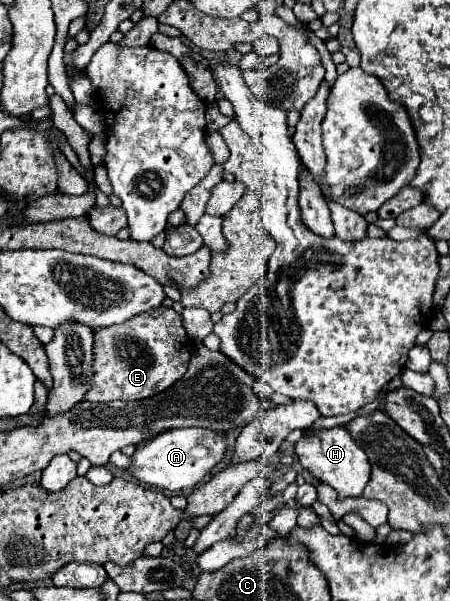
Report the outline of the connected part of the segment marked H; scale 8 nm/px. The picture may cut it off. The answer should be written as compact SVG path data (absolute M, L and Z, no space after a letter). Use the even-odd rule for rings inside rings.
M334 426L334 428L322 428L310 436L302 436L296 444L294 444L294 452L302 464L302 468L306 468L314 478L318 478L320 482L330 484L340 498L348 498L348 496L360 496L364 486L370 480L370 462L368 456L364 454L362 448L356 446L356 442L352 440L350 432L346 430L346 426Z

